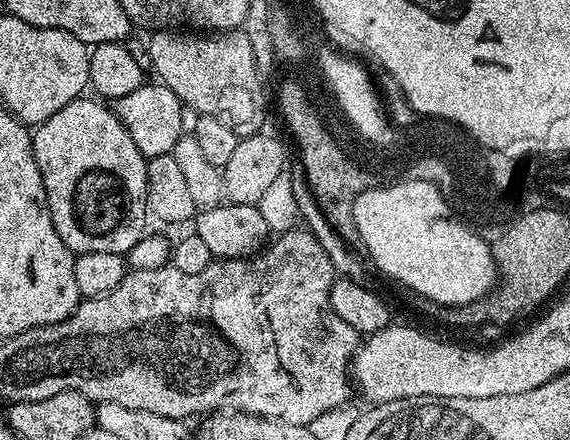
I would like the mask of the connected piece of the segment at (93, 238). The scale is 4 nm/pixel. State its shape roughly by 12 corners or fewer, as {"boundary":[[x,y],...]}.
{"boundary":[[113,107],[32,132],[52,226],[75,254],[148,231],[147,157]]}

